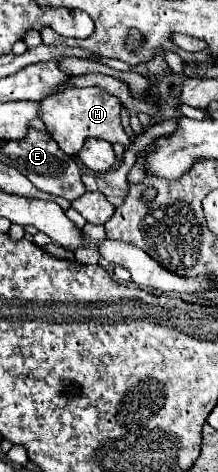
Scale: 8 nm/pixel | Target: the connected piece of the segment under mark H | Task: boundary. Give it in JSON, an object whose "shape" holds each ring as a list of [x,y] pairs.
{"shape":[[[71,87],[39,103],[39,117],[47,125],[51,137],[59,143],[59,147],[67,155],[77,155],[87,137],[105,139],[111,145],[123,145],[125,149],[132,147],[134,143],[121,125],[119,111],[121,111],[119,99],[99,87],[83,87],[83,89]]]}

